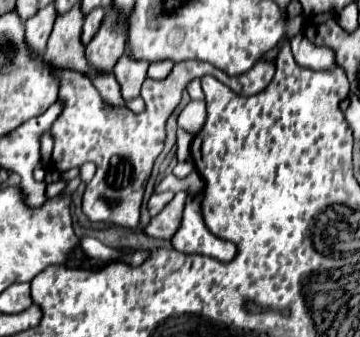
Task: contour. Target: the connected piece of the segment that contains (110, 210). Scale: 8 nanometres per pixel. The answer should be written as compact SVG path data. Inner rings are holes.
M184 60L182 64L174 64L172 72L164 80L146 78L142 84L142 94L146 102L146 110L140 114L124 110L108 108L98 90L94 90L92 80L74 70L52 70L54 78L60 80L58 98L62 100L62 116L52 124L50 134L54 136L54 152L52 152L52 166L60 172L80 166L84 162L96 164L96 174L92 182L86 186L82 198L82 210L92 222L110 222L124 228L138 226L140 218L140 204L144 196L146 182L150 178L154 160L164 148L166 140L166 120L172 110L178 106L182 98L182 90L186 88L188 80L196 76L212 74L222 84L226 84L236 94L258 94L260 90L270 84L274 78L274 60L262 60L254 64L252 72L244 72L242 76L226 76L226 72L214 68L212 64L202 64L200 60Z

